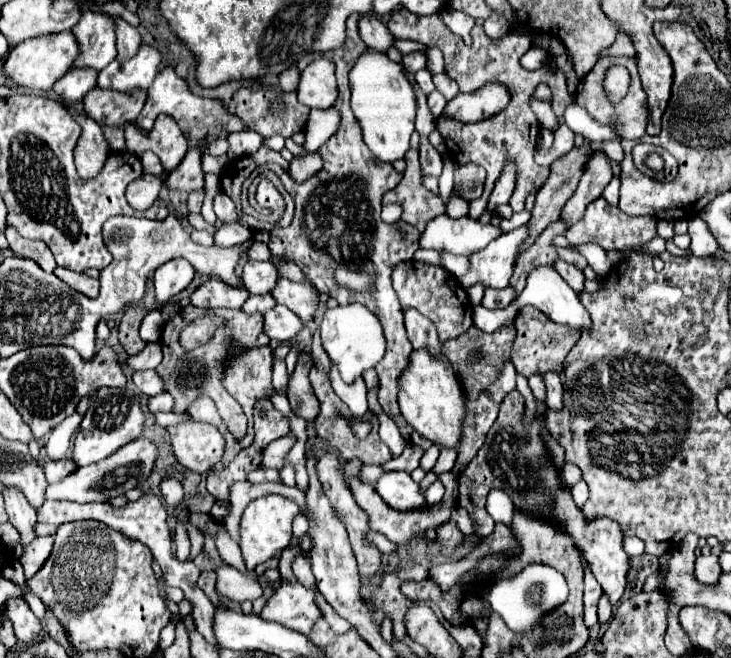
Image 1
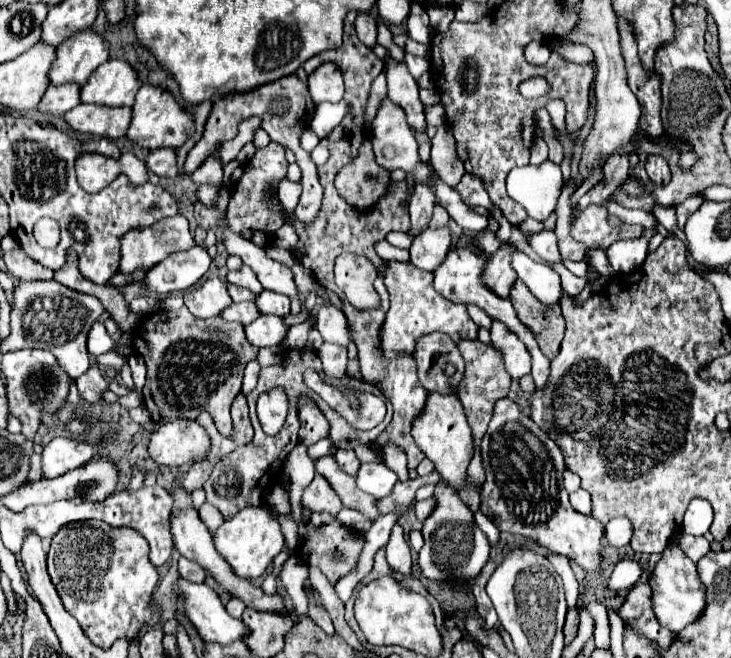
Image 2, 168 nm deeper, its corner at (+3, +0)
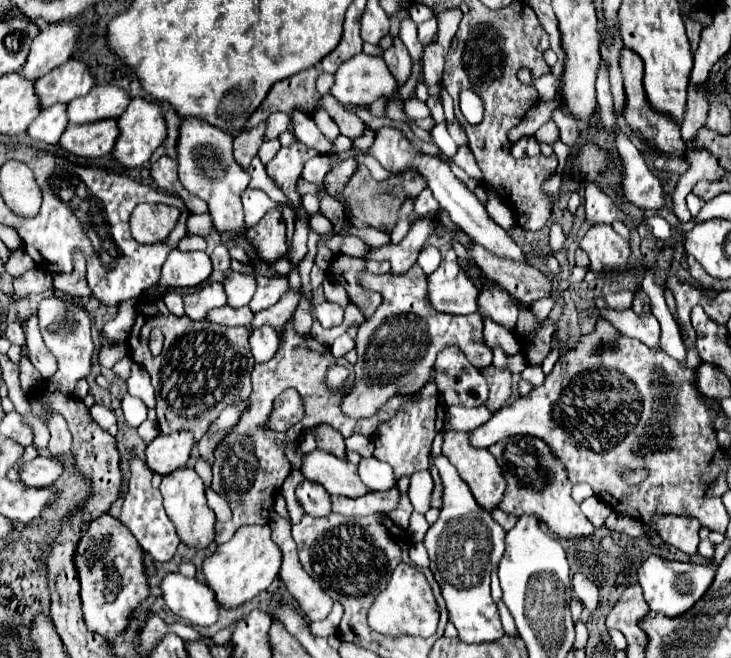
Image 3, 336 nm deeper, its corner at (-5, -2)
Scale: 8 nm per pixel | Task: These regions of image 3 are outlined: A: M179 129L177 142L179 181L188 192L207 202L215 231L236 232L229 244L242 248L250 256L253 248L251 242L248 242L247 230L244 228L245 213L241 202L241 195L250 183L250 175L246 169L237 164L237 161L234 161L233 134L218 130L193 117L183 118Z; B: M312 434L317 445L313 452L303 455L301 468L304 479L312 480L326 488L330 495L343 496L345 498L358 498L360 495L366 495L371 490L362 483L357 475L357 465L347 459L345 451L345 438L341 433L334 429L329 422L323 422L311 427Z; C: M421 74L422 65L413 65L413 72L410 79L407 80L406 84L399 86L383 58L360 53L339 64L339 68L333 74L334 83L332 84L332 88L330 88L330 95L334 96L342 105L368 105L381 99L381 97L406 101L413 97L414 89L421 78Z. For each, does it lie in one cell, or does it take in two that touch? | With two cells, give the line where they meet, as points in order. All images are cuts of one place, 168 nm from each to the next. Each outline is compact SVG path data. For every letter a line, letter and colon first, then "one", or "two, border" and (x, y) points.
A: one
B: two, border (317, 449), (319, 448), (327, 453), (332, 453), (337, 457), (346, 459)
C: one

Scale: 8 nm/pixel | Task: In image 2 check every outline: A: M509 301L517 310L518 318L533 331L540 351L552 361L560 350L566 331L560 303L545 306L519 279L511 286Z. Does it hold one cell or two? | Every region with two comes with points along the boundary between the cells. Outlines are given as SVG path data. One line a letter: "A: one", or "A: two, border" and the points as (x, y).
A: one

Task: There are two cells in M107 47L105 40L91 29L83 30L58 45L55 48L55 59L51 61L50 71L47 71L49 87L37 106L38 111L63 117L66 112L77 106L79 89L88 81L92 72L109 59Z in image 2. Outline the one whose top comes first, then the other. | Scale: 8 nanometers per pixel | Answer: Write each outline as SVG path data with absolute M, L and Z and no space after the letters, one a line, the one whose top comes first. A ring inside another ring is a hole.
M91 29L73 35L55 48L55 59L47 71L48 85L78 85L88 81L98 66L107 62L107 43Z
M73 84L49 85L44 97L42 97L37 106L38 111L40 110L40 112L45 112L52 116L63 117L66 112L79 104L79 89L78 85Z

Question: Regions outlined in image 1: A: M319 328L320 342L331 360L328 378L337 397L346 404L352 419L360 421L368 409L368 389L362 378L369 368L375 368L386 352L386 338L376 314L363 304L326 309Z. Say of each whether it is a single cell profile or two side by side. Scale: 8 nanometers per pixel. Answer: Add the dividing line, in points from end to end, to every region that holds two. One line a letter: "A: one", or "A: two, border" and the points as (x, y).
A: two, border (332, 364), (346, 382), (351, 382), (359, 376), (361, 377)

